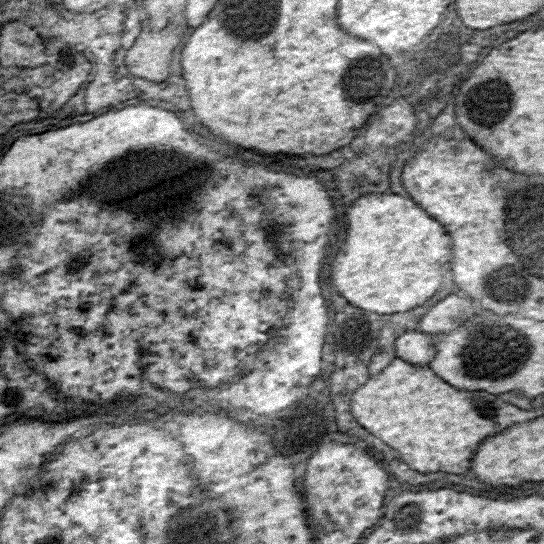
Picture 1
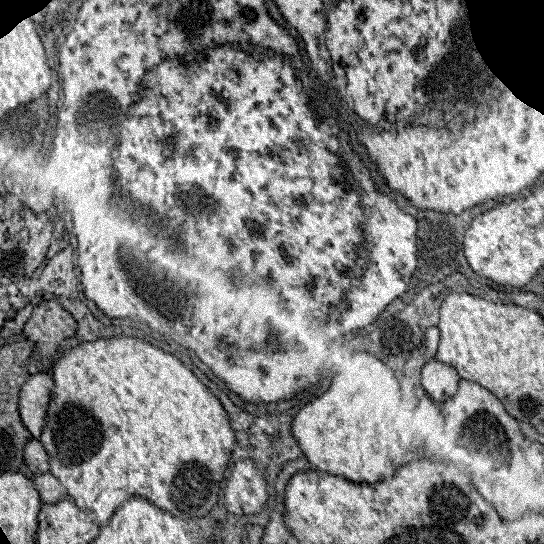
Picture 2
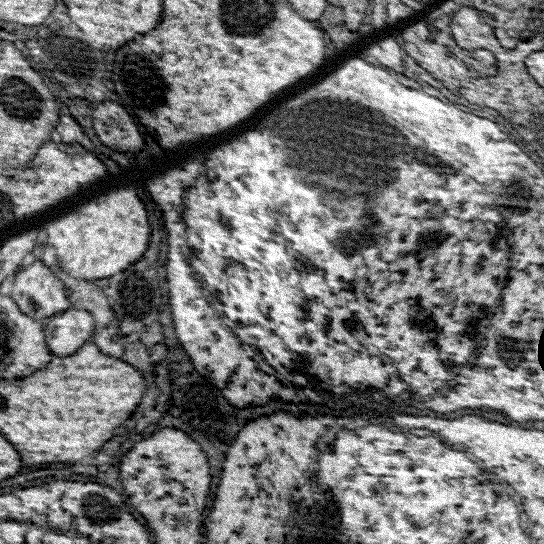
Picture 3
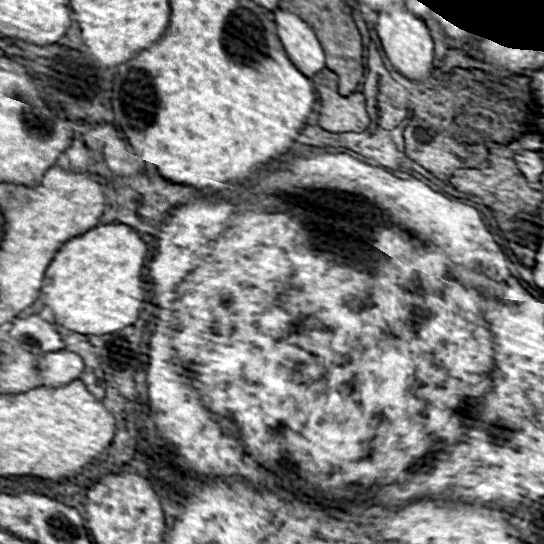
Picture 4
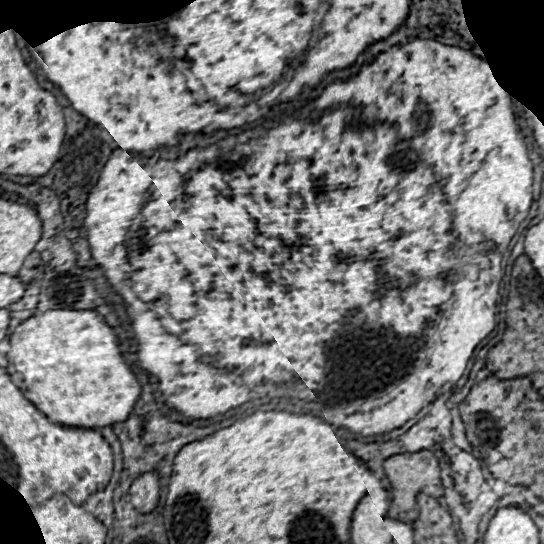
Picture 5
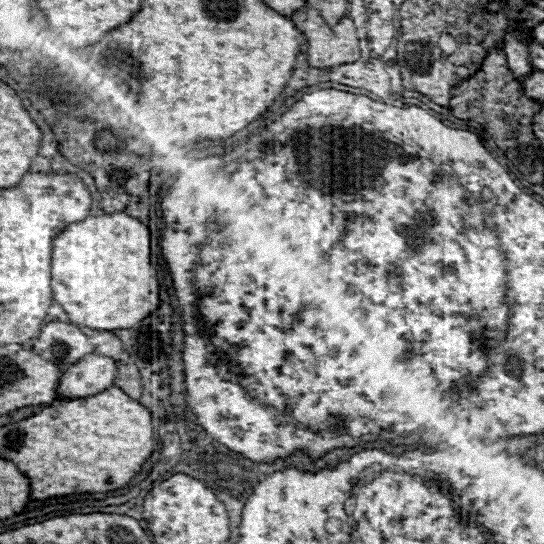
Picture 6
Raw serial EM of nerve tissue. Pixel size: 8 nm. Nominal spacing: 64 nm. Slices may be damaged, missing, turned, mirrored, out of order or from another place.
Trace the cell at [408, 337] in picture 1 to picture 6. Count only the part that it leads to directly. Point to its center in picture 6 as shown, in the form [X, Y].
[96, 373]

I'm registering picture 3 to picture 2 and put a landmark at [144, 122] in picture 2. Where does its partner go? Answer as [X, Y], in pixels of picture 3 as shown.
[472, 233]

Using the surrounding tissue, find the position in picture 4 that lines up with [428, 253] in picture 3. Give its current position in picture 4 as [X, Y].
[421, 326]

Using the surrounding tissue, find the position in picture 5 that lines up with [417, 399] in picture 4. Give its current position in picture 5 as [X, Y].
[356, 197]

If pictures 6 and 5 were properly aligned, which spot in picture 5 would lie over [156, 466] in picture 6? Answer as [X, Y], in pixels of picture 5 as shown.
[24, 189]

